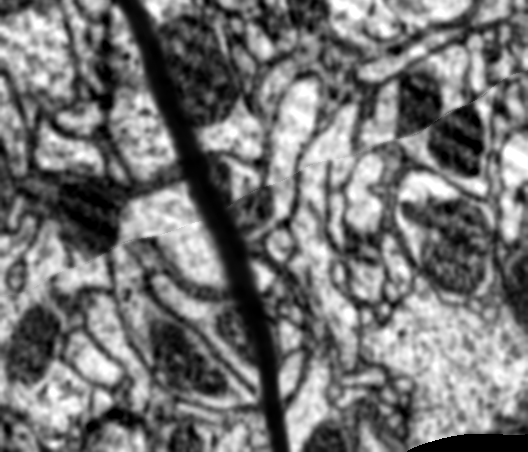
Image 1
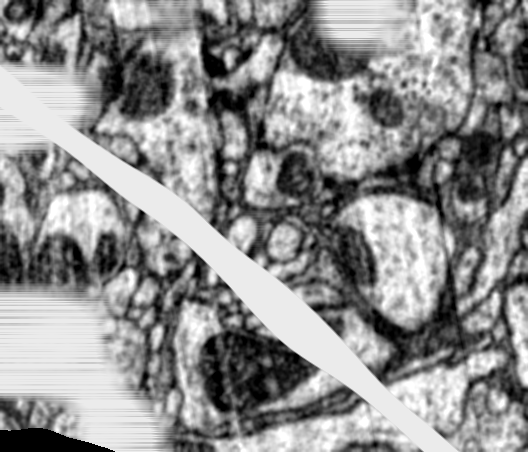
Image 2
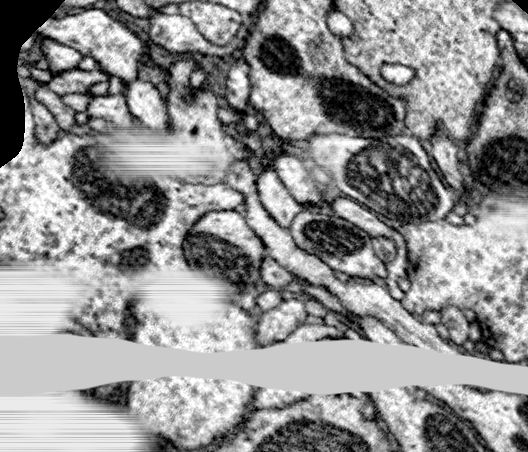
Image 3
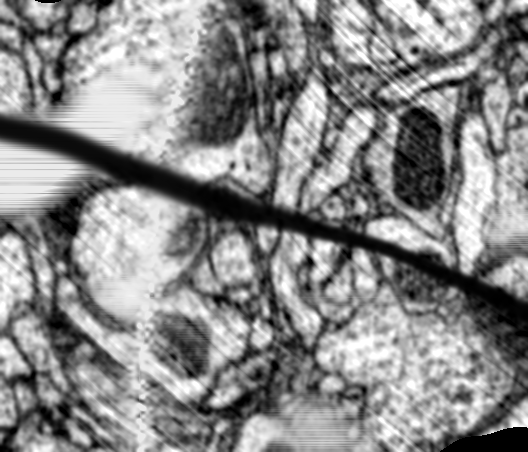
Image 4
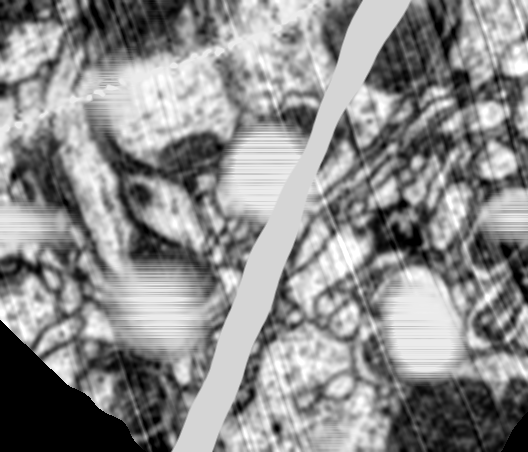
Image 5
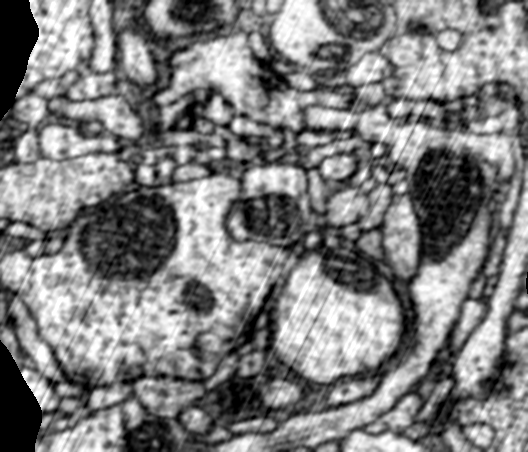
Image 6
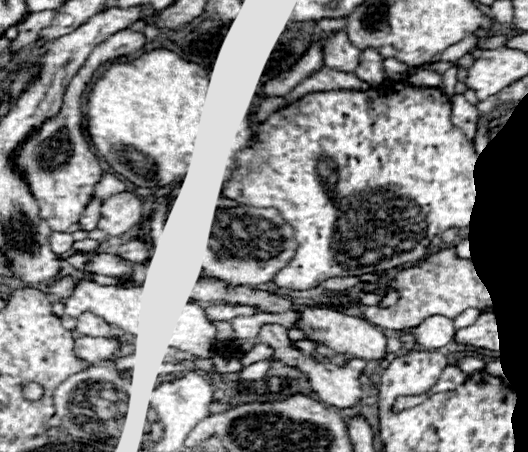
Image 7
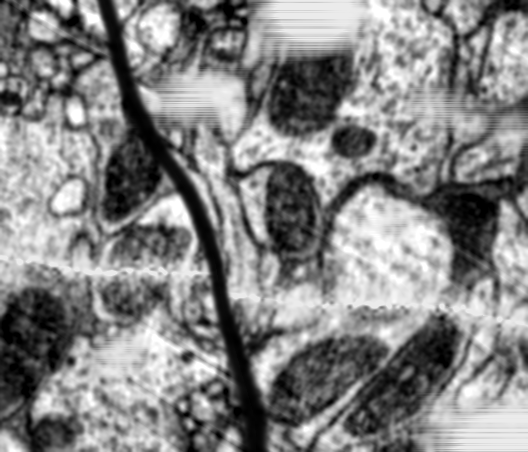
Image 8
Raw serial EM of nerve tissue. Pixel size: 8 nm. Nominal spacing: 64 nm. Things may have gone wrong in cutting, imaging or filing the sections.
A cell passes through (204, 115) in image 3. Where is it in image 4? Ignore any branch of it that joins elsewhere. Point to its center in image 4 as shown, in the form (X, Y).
(279, 111)

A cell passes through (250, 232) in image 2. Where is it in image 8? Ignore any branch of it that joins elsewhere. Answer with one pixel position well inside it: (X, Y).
(269, 265)

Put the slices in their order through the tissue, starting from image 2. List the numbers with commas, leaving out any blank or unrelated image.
2, 6, 5, 7, 4, 1, 8, 3

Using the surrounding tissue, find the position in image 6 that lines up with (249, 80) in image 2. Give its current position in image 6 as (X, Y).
(185, 158)

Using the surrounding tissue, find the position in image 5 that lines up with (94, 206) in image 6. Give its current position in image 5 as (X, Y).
(449, 36)

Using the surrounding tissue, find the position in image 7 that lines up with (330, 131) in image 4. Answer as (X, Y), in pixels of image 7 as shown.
(325, 351)

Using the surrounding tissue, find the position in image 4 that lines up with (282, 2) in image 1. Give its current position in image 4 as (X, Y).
(293, 10)

